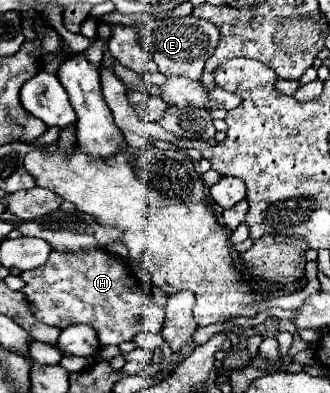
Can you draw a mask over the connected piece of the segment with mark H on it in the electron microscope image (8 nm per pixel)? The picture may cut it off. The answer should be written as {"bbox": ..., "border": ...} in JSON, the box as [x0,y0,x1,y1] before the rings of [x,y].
{"bbox":[21,248,163,346],"border":[[[101,248],[89,250],[89,254],[53,250],[43,266],[21,272],[21,278],[27,282],[23,294],[45,324],[59,328],[89,324],[105,346],[133,340],[139,332],[161,332],[163,310],[145,296],[127,264]]]}

